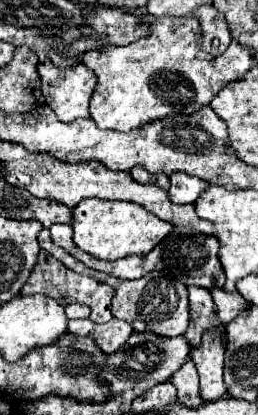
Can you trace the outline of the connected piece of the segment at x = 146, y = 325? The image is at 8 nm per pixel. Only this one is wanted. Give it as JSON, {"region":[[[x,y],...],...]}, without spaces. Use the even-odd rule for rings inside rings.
{"region":[[[41,229],[39,237],[37,237],[41,249],[45,249],[47,253],[51,253],[57,261],[61,261],[65,267],[89,275],[93,279],[99,279],[107,285],[111,285],[115,289],[115,297],[111,303],[111,311],[115,319],[123,319],[127,321],[135,331],[153,331],[159,333],[163,337],[177,337],[183,335],[187,331],[189,325],[189,307],[187,307],[187,287],[183,283],[179,283],[177,279],[167,279],[163,275],[145,275],[141,279],[119,279],[119,277],[111,277],[107,273],[95,271],[85,267],[81,261],[77,261],[73,255],[69,255],[65,249],[57,247],[51,243],[49,231]]]}

